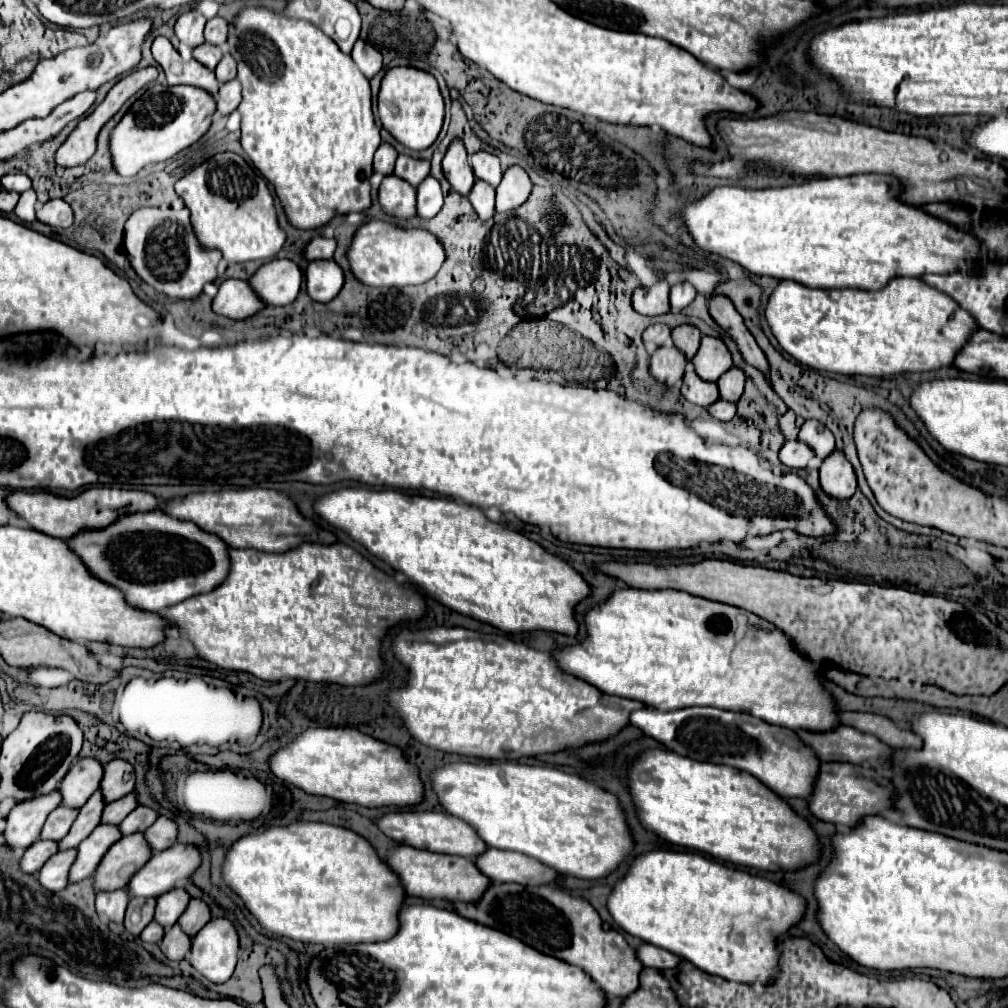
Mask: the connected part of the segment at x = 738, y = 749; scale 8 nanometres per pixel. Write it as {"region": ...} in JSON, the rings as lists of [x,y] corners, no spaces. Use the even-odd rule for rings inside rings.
{"region":[[[640,708],[630,714],[630,724],[638,726],[646,736],[658,740],[676,754],[702,762],[726,764],[754,774],[764,786],[780,796],[808,796],[812,790],[812,780],[818,774],[818,758],[792,730],[766,724],[744,712],[728,712],[718,708],[682,708],[660,712]]]}

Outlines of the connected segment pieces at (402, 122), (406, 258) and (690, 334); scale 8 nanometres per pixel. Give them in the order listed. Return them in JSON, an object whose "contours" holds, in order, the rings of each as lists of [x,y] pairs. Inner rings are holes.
{"contours":[[[[390,68],[382,80],[382,88],[378,94],[378,114],[382,126],[400,144],[416,152],[426,150],[436,142],[444,120],[444,100],[438,90],[436,78],[416,68]],[[390,106],[396,106],[396,112],[392,112]]],[[[370,220],[354,232],[348,262],[352,274],[366,286],[410,286],[436,276],[444,262],[444,250],[436,236],[426,230],[402,230],[382,220]]],[[[678,326],[672,330],[672,338],[674,338],[674,346],[678,346],[678,350],[682,350],[686,360],[690,362],[698,352],[702,334],[694,326]]]]}

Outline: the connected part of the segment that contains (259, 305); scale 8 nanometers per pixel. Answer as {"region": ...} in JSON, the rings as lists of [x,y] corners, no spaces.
{"region":[[[224,280],[212,302],[212,310],[232,320],[244,320],[264,310],[266,304],[254,296],[254,288],[246,280]]]}

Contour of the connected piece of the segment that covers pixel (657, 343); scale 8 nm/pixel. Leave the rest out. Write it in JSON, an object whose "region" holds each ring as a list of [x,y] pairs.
{"region":[[[664,324],[648,326],[642,334],[642,340],[644,340],[644,346],[646,346],[648,354],[652,354],[656,348],[660,348],[664,344],[666,336],[668,336],[668,326],[664,326]]]}

